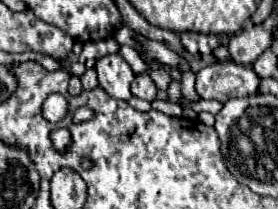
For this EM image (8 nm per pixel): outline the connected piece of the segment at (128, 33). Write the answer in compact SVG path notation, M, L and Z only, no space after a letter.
M122 26L122 28L114 34L114 38L116 38L116 42L118 42L118 44L128 44L128 46L132 46L132 48L140 50L140 48L138 48L138 44L132 40L132 36L134 36L134 30L130 30L128 26Z

